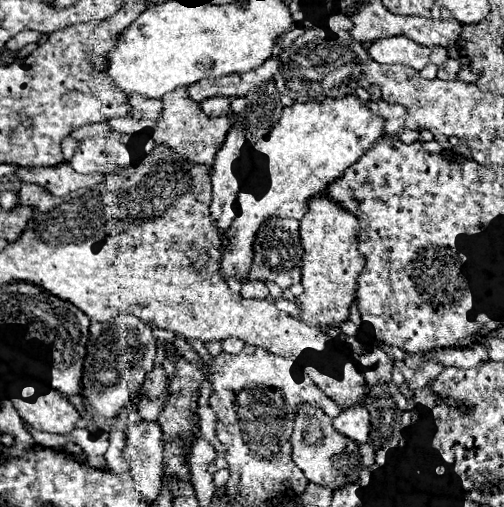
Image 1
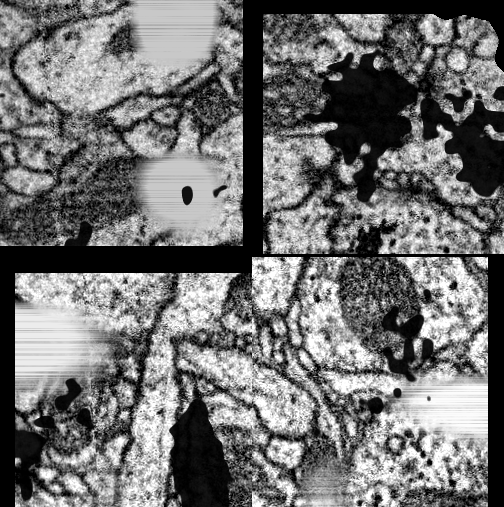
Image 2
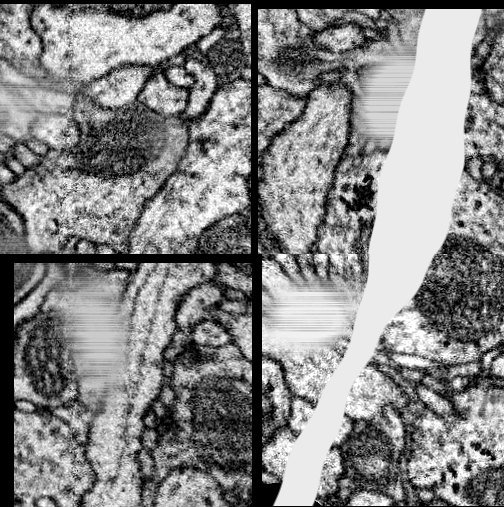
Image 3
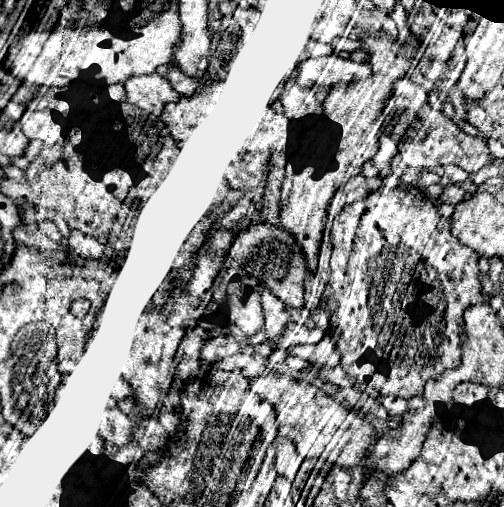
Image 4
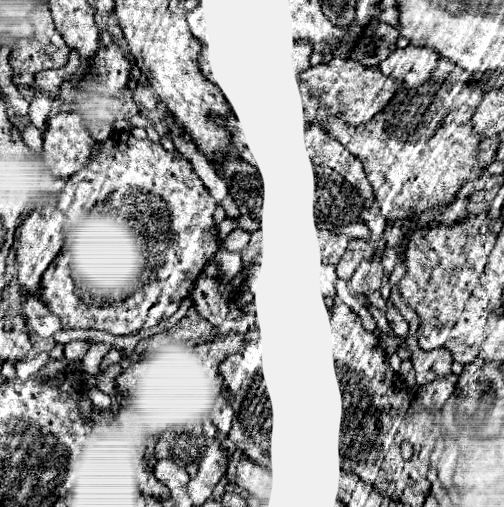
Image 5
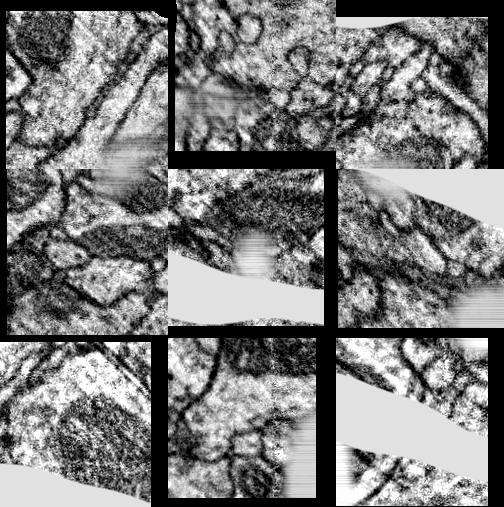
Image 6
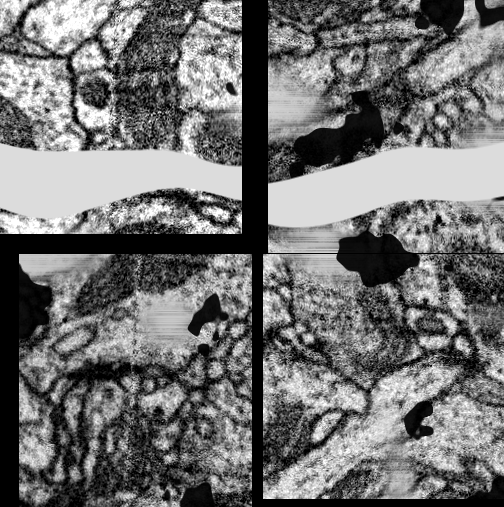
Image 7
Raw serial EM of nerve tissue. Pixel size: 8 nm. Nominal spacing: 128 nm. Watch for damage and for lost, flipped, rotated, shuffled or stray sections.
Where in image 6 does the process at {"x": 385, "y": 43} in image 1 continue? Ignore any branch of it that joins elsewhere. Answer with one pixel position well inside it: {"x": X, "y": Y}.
{"x": 110, "y": 231}

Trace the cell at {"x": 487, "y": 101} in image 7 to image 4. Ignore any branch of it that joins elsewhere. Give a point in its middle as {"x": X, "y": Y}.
{"x": 482, "y": 224}

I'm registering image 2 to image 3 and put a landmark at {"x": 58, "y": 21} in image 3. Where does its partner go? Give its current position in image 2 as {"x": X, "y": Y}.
{"x": 34, "y": 66}

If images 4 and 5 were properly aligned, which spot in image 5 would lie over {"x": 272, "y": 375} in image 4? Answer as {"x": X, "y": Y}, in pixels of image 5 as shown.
{"x": 249, "y": 321}

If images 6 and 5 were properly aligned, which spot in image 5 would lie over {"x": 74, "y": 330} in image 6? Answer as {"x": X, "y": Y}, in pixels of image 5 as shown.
{"x": 385, "y": 142}

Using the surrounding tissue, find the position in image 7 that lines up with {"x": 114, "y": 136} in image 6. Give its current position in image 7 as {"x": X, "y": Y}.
{"x": 463, "y": 46}

